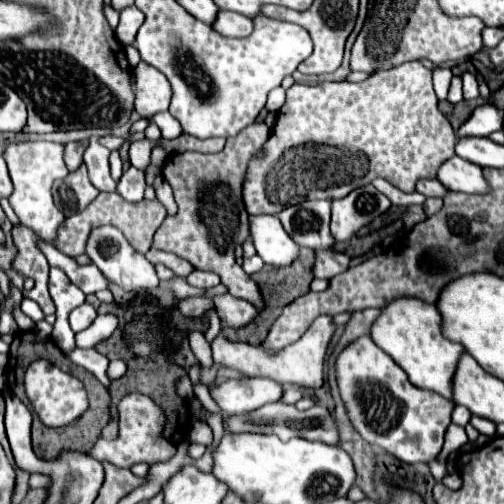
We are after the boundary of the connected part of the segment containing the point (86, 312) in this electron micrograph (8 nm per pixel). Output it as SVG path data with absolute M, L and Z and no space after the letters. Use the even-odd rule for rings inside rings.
M82 304L78 308L74 308L70 312L70 328L72 332L80 332L80 330L86 330L94 320L96 320L96 310L90 306L90 304Z

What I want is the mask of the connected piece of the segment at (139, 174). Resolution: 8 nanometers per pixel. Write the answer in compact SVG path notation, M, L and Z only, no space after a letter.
M130 166L120 182L118 182L118 192L120 196L124 196L128 202L136 202L144 198L144 188L146 188L146 180L144 180L144 170L138 170L134 166Z

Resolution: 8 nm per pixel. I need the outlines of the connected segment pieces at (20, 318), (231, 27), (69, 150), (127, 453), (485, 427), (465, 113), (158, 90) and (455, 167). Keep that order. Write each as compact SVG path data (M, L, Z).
M18 306L12 308L12 316L14 316L14 320L16 320L16 324L18 324L18 328L20 328L22 332L26 332L26 330L34 330L36 324L34 324L34 322L32 322L32 320L30 320Z
M218 12L216 20L212 22L212 30L220 36L228 38L244 38L252 32L252 20L248 16L240 16L236 12Z
M80 140L80 142L68 142L66 146L66 154L64 154L64 160L66 160L66 166L68 170L76 170L80 164L82 164L82 154L84 150L88 148L88 140Z
M131 393L121 401L126 401L126 407L135 407L134 414L132 416L130 416L130 412L124 412L126 416L120 414L120 436L118 436L118 440L98 440L96 446L92 448L90 456L94 456L100 462L107 461L116 464L118 468L128 469L132 464L138 464L138 462L154 464L154 462L170 460L176 454L177 448L162 436L164 422L166 422L164 410L152 399L142 394Z
M472 416L470 424L484 436L488 438L494 438L496 436L496 424L492 420L486 420L486 418L478 418L478 416Z
M476 98L476 100L462 100L460 104L450 104L448 100L440 100L438 106L440 106L440 112L448 118L448 122L452 124L454 130L458 130L466 120L468 116L472 114L472 110L480 104L484 104L486 100L484 98Z
M140 62L134 68L134 76L136 76L136 82L134 82L136 112L142 118L152 118L154 114L168 110L172 90L166 76L146 62Z
M452 156L450 160L446 160L436 174L438 182L442 182L448 190L456 190L456 192L466 192L466 194L484 194L488 192L488 184L482 176L482 168Z

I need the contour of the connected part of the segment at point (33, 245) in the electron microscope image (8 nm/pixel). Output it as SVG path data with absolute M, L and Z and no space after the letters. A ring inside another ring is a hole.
M18 224L12 228L12 238L14 238L14 246L18 250L16 258L12 260L12 268L18 274L22 274L24 278L34 280L34 288L30 292L26 292L26 296L36 300L44 314L54 314L54 304L52 304L48 290L50 265L46 262L42 250L38 246L42 242L42 238L24 224Z

